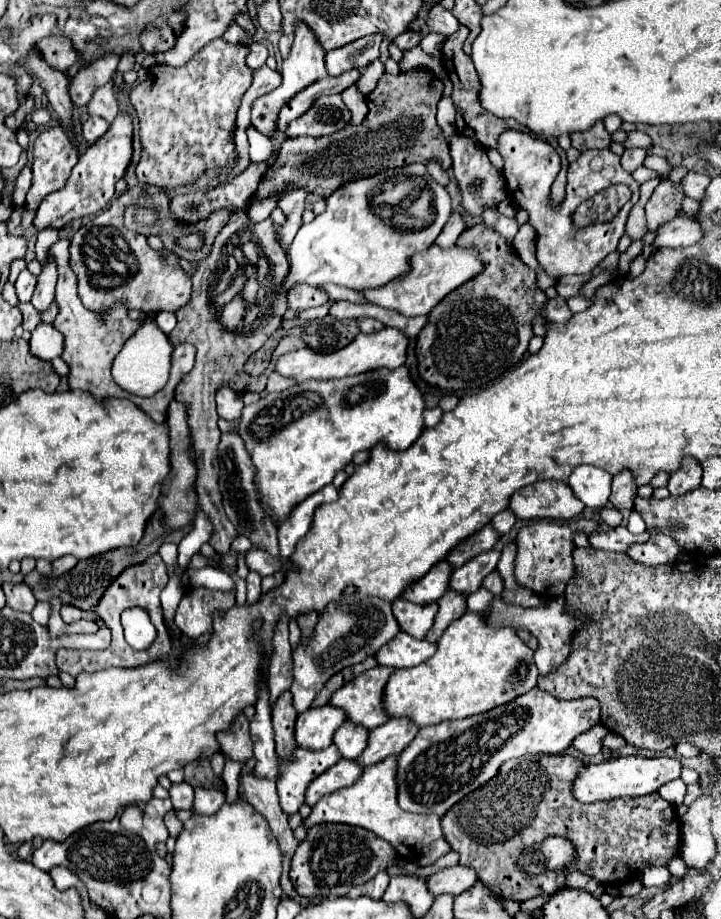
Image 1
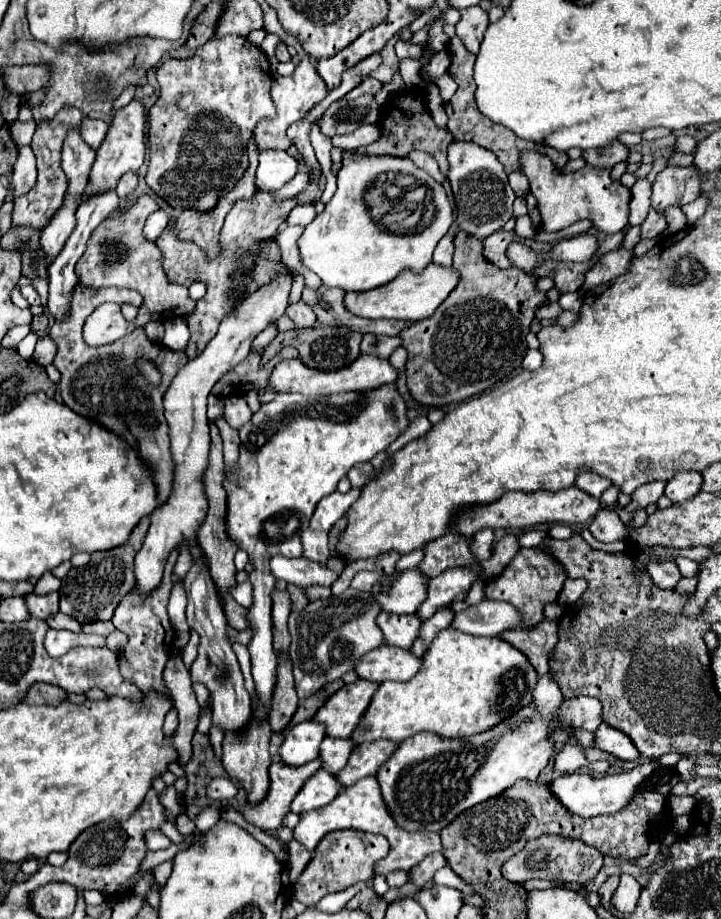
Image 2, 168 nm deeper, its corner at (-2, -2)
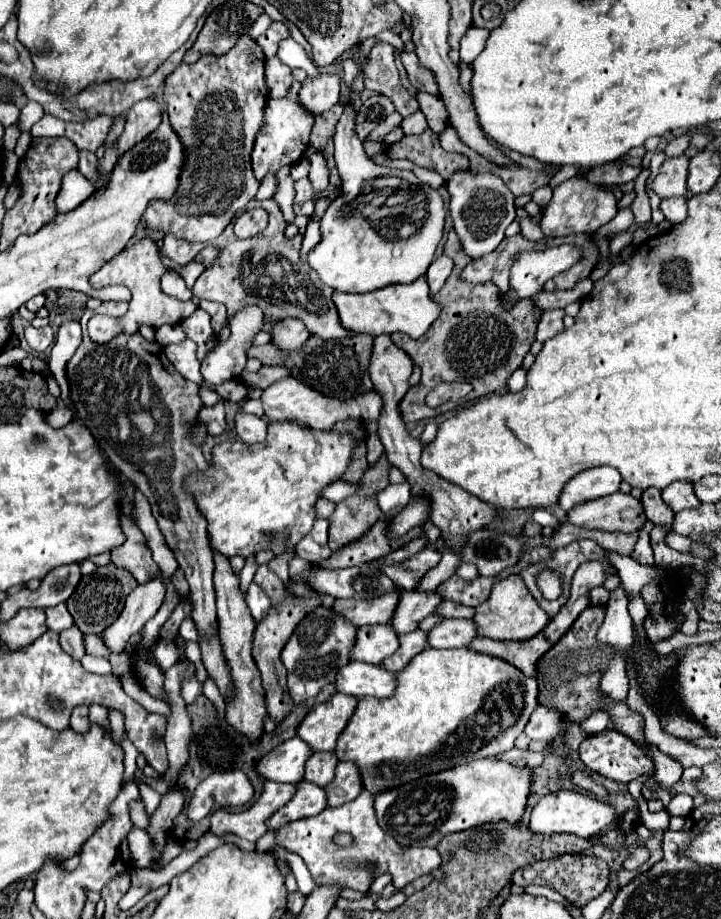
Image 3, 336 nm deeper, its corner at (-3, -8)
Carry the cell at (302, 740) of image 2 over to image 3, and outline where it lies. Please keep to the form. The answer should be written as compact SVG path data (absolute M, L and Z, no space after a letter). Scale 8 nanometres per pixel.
M295 736L293 740L287 740L281 746L273 748L269 756L261 758L261 762L257 762L257 774L265 780L297 784L303 780L305 762L309 756L309 746Z

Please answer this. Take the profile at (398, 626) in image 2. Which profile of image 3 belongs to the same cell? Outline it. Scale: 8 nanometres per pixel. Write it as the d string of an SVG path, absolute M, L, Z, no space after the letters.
M389 624L357 628L357 642L349 660L361 660L367 664L379 664L399 648L399 638Z

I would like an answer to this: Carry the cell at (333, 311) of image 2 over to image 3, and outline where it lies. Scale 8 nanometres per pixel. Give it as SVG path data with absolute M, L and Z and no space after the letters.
M263 200L263 202L257 202L257 206L269 210L269 226L253 238L247 238L247 240L237 238L233 234L233 224L229 224L225 228L225 232L217 240L211 240L209 244L207 242L205 244L185 242L185 240L179 240L171 234L163 238L163 248L161 248L163 256L167 256L169 260L173 260L177 264L191 262L199 250L203 250L205 246L219 246L221 248L221 258L217 258L217 262L197 278L195 288L193 288L195 296L225 304L227 320L225 320L225 328L221 328L221 332L217 334L219 340L221 342L229 340L229 320L241 308L251 306L251 304L259 306L265 312L265 324L291 316L291 318L301 320L311 334L321 336L325 340L349 336L351 332L347 332L339 324L337 308L331 300L333 288L323 284L321 278L317 276L317 272L313 272L313 268L309 264L301 262L299 250L301 250L303 236L301 234L297 234L295 238L285 236L287 222L285 222L275 200Z

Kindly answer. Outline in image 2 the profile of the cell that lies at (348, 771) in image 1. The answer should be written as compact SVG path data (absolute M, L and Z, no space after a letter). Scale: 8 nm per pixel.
M318 770L314 776L306 780L302 790L292 800L292 812L304 814L308 810L322 808L330 804L338 792L340 792L340 782L336 782L336 776L324 774L324 770Z

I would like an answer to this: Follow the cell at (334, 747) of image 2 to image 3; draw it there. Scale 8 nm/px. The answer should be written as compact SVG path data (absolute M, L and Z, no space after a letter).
M333 752L311 754L305 764L305 780L323 788L333 780L335 766L337 766L337 758Z

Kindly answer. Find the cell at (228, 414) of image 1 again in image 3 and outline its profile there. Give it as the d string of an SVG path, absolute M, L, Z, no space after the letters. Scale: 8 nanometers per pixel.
M239 412L237 414L237 420L235 420L235 426L237 426L237 434L239 434L239 438L243 442L249 442L249 444L265 444L267 422L263 418L257 418L257 416Z

